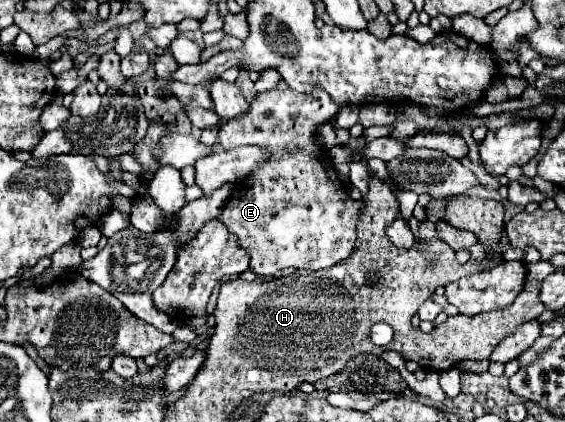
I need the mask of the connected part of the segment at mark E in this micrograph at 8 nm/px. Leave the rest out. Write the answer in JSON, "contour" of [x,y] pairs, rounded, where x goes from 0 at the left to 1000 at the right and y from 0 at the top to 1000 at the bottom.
{"contour":[[[503,192],[488,211],[457,220],[442,244],[442,263],[421,282],[411,282],[389,301],[386,334],[396,353],[418,353],[425,344],[460,344],[478,353],[478,377],[464,391],[453,391],[435,424],[414,438],[396,500],[382,514],[400,543],[421,562],[425,585],[442,604],[442,642],[457,656],[485,652],[499,637],[581,637],[609,618],[630,581],[630,524],[644,491],[644,476],[627,476],[609,453],[598,429],[591,386],[559,329],[566,296],[581,291],[602,254],[577,225],[570,211],[556,211],[549,225],[531,225],[517,216]]]}

